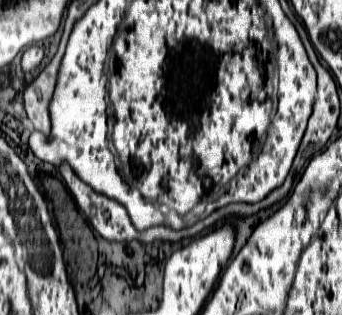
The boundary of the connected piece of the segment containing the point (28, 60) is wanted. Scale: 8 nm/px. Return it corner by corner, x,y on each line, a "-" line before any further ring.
40,45
28,47
28,49
24,51
24,55
22,55
22,71
24,71
24,73
34,71
34,69
40,65
42,57
44,57
44,51
42,51

